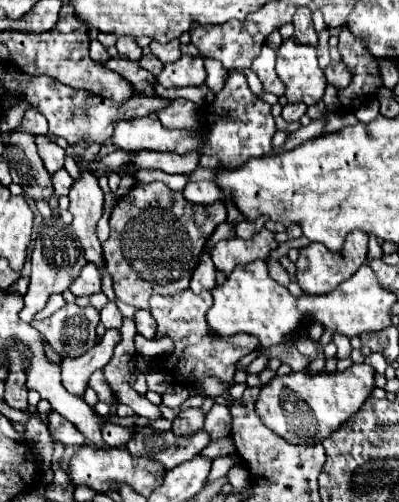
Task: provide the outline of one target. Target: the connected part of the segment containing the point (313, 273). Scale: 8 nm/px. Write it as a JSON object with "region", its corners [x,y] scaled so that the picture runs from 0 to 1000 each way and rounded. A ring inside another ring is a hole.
{"region":[[[885,460],[870,468],[865,488],[855,500],[830,504],[810,484],[779,484],[749,500],[744,516],[744,564],[769,588],[820,588],[830,584],[850,564],[875,556],[915,520],[920,520],[920,464]]]}

